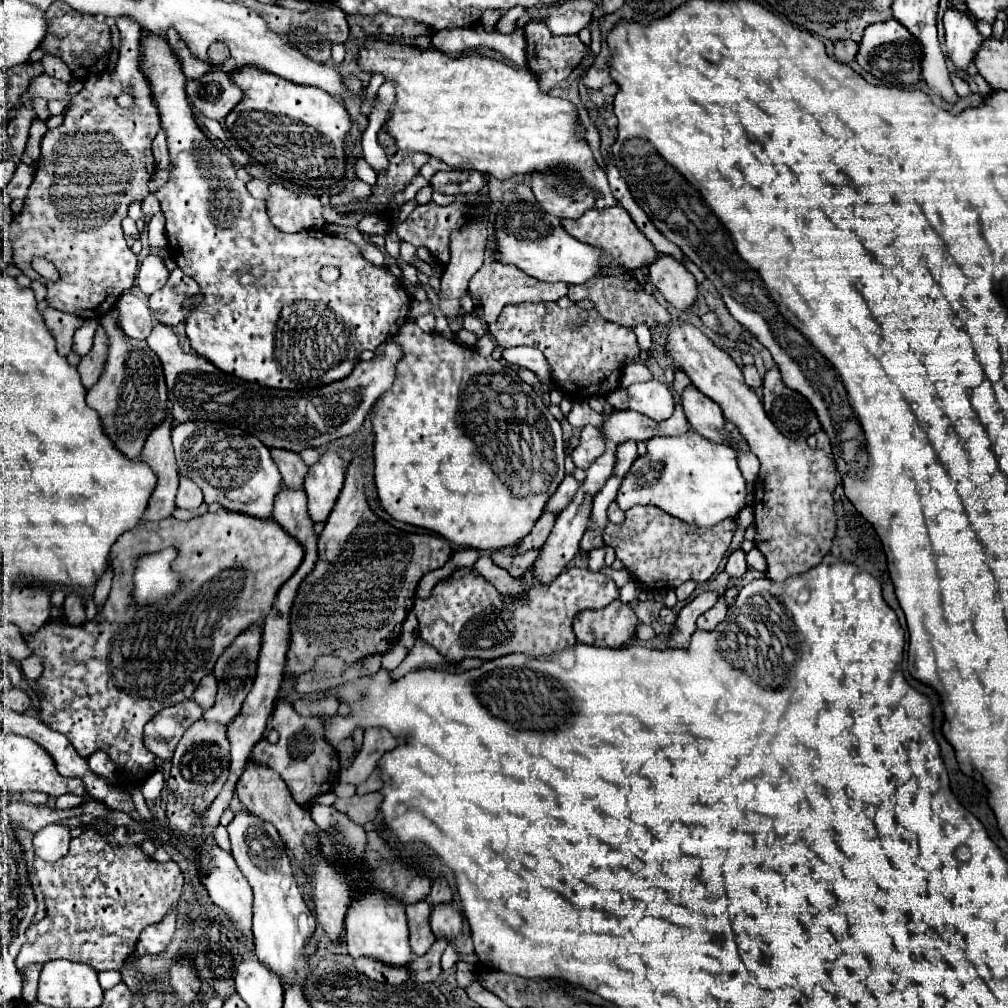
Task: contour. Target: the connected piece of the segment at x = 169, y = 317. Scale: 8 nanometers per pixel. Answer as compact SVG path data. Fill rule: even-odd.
M181 269L171 271L165 287L149 297L149 307L155 319L163 325L177 325L187 319L203 301L199 285Z

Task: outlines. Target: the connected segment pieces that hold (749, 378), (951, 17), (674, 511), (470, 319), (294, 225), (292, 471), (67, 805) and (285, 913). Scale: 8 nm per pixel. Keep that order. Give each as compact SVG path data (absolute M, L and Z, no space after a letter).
M751 365L751 367L743 367L743 375L745 375L745 383L747 383L751 389L761 387L761 375L757 373L755 365Z
M951 7L943 15L943 25L947 57L959 71L967 71L967 67L975 59L975 53L983 45L983 37L977 33L971 17Z
M689 431L687 435L679 435L679 437L653 437L647 441L647 453L633 463L633 467L623 479L623 485L617 493L617 505L623 511L635 505L657 505L659 509L691 525L713 527L723 519L729 519L729 517L735 519L739 511L747 507L747 497L749 497L747 481L741 475L735 451L729 445L713 443L701 437L699 433Z
M465 315L465 317L463 317L463 327L465 327L469 333L473 333L477 339L481 339L481 337L487 335L487 329L483 327L483 323L481 323L477 317L473 317L473 315Z
M277 183L269 185L267 215L271 223L285 233L321 229L325 223L321 215L321 201L317 195L309 191L293 193Z
M269 449L271 451L271 459L275 461L275 465L281 471L283 483L291 489L295 487L303 487L303 477L307 475L307 465L303 463L303 459L287 449Z
M61 795L61 797L57 797L57 801L55 801L55 809L71 809L71 807L77 807L79 803L83 803L81 797Z
M241 811L227 825L227 831L231 839L231 853L255 893L253 901L255 955L265 967L269 967L281 979L281 983L285 983L287 975L291 973L295 975L309 973L309 957L305 953L305 947L317 929L315 915L303 901L303 895L293 877L287 849L277 829L271 823L261 821L259 817Z

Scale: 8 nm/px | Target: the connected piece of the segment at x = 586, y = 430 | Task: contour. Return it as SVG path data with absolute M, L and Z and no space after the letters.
M585 425L581 429L579 445L573 449L571 457L573 457L577 467L589 469L591 461L595 461L595 457L599 457L599 453L603 453L603 449L605 449L605 443L603 443L599 429L593 427L593 425Z

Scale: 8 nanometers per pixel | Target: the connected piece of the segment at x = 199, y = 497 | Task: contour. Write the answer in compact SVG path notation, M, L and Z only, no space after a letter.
M179 475L179 491L177 491L177 507L181 509L197 509L203 503L203 493L185 475Z

